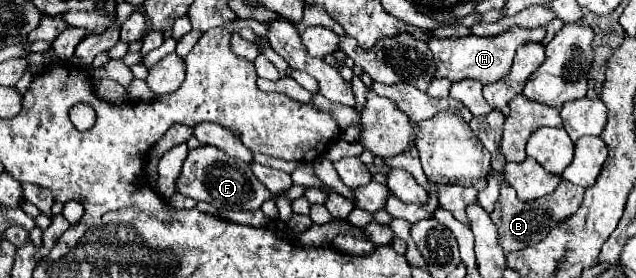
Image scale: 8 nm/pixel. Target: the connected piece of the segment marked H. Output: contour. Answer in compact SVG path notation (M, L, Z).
M516 27L516 29L496 35L496 37L468 35L462 39L432 39L428 43L428 47L436 61L436 79L448 79L452 83L460 81L460 79L474 79L474 81L488 85L488 83L496 83L500 77L504 77L510 71L514 53L520 47L520 43L542 41L544 35L546 35L544 27L538 27L538 29L518 29Z

